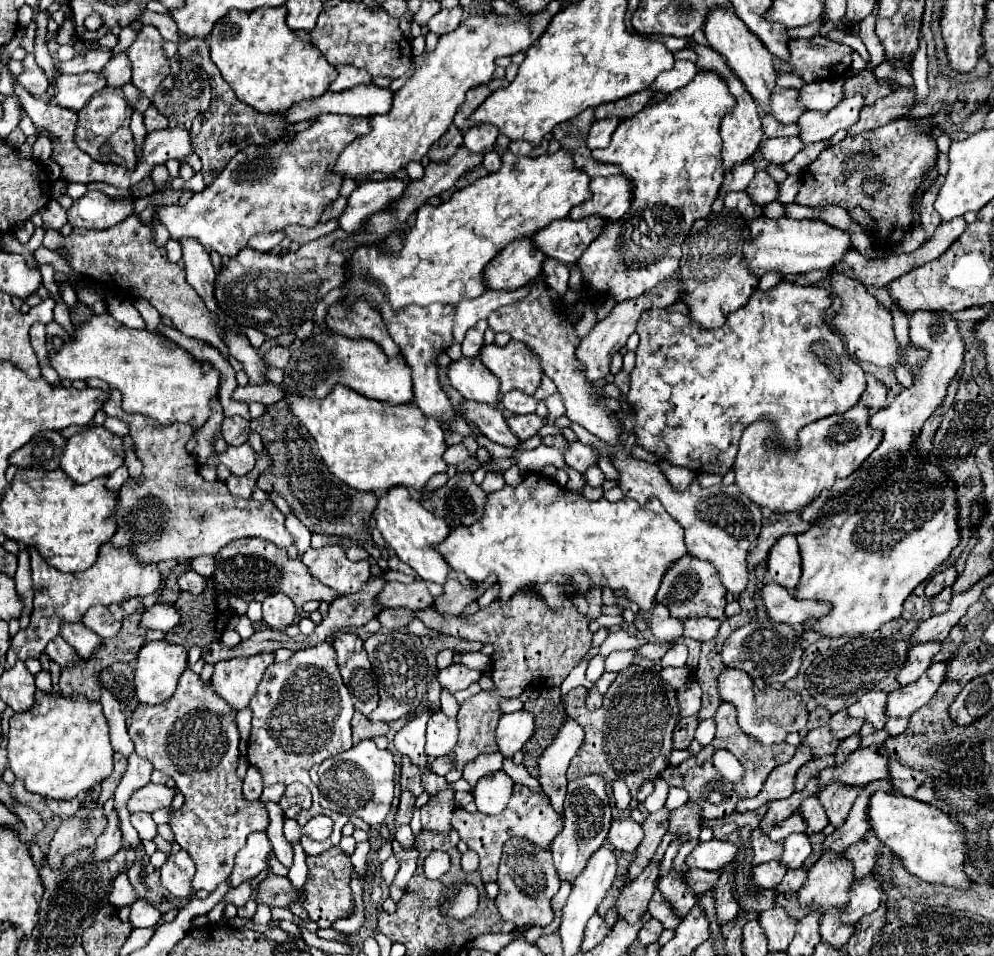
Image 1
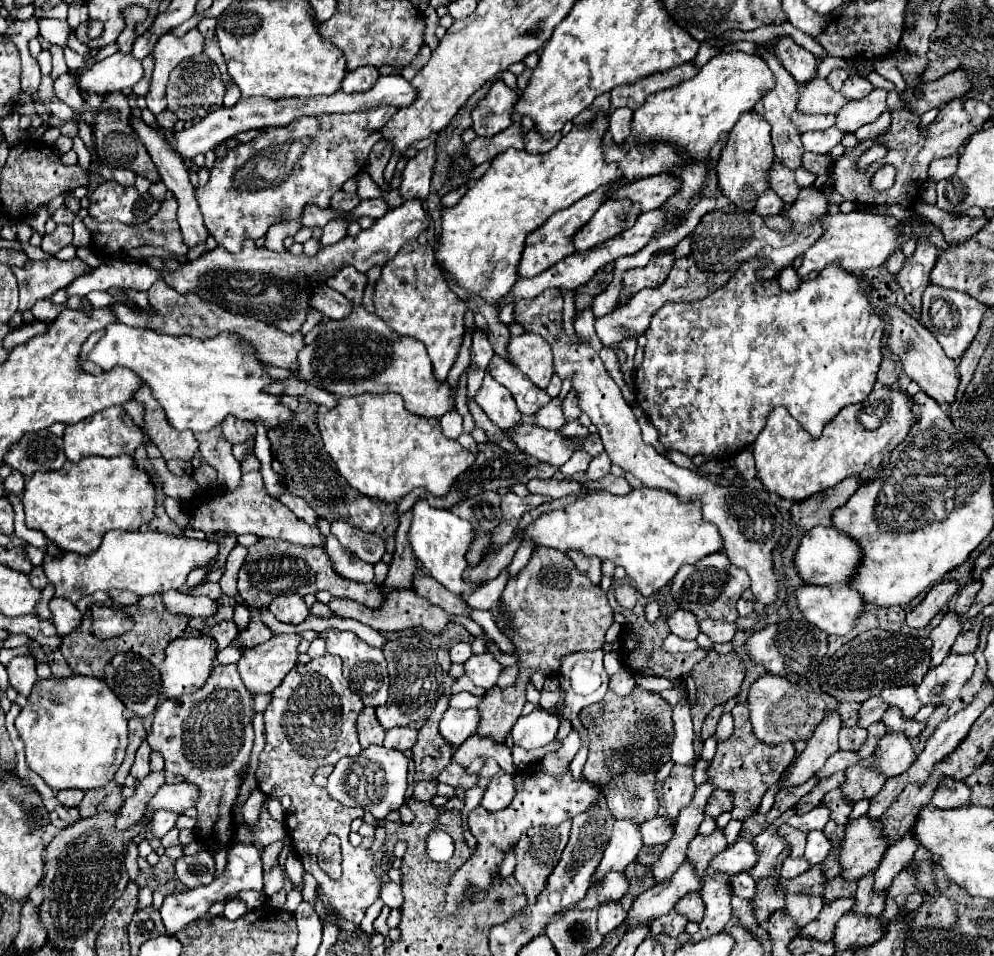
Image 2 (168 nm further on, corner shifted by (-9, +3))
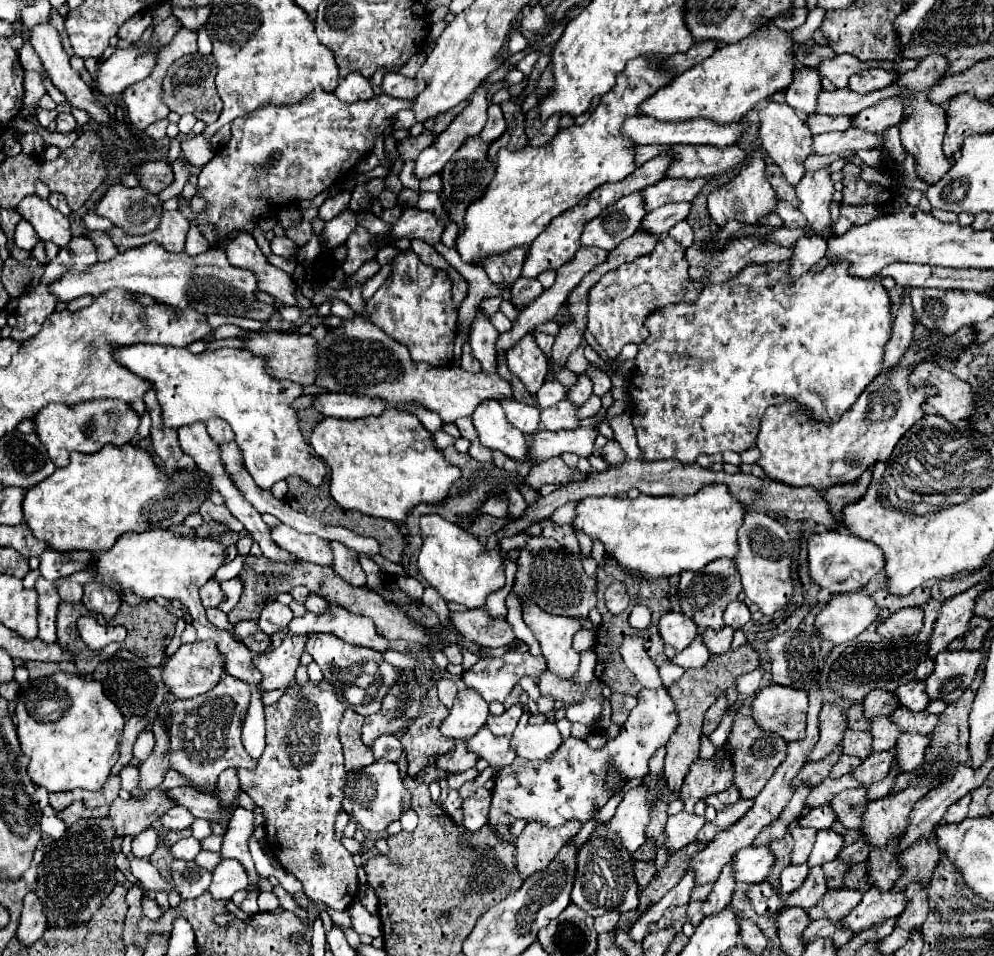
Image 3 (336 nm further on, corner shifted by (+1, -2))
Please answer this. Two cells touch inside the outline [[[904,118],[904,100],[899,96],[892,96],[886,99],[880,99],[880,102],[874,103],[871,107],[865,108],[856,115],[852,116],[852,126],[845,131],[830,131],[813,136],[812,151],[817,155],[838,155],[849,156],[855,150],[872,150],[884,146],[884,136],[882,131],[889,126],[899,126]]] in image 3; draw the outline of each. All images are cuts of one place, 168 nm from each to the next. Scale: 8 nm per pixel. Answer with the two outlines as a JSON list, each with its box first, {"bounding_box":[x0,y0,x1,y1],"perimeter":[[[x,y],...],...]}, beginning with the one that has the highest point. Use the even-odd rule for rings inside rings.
[{"bounding_box":[852,96,904,133],"perimeter":[[[899,96],[880,99],[871,107],[852,116],[853,128],[882,133],[889,126],[899,126],[904,118],[904,100]]]},{"bounding_box":[812,128,884,156],"perimeter":[[[853,128],[845,131],[830,131],[813,136],[812,151],[817,155],[849,156],[855,150],[872,150],[884,146],[882,133]]]}]

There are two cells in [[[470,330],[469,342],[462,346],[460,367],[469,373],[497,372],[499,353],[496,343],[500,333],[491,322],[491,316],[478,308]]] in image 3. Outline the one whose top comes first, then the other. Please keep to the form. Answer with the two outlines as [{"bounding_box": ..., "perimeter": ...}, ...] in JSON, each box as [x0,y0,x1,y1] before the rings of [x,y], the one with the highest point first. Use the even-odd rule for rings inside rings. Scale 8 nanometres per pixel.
[{"bounding_box":[468,308,500,372],"perimeter":[[[478,308],[470,330],[468,345],[481,365],[481,372],[497,372],[499,353],[496,351],[496,343],[500,333],[491,322],[491,316]]]},{"bounding_box":[460,343,481,373],"perimeter":[[[463,343],[462,347],[463,352],[461,353],[460,367],[469,373],[480,373],[481,365],[479,364],[479,361],[475,359],[471,346],[469,346],[468,343]]]}]

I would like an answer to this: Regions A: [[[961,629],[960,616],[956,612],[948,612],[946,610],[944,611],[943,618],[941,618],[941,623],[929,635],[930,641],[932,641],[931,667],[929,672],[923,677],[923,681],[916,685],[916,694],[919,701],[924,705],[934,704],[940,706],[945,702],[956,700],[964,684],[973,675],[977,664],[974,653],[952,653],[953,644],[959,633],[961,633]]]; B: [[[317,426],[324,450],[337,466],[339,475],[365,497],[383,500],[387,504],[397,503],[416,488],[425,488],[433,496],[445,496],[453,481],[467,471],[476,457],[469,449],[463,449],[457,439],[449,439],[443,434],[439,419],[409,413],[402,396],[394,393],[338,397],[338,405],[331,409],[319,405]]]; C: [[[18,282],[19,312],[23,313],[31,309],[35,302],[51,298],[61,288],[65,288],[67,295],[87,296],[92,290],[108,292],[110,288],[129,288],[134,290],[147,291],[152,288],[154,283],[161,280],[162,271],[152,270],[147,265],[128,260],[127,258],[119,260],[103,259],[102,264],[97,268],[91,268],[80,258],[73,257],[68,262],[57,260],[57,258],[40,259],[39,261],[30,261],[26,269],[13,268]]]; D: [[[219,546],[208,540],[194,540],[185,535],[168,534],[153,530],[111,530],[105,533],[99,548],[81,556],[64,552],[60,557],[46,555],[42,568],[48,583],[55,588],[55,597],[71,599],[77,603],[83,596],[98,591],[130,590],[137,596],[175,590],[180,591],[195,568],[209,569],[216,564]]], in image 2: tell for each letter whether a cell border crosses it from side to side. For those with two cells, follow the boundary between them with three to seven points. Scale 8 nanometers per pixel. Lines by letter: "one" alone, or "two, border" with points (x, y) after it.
A: two, border (951, 653), (938, 665), (930, 668)
B: one
C: two, border (94, 268), (89, 273), (77, 277), (66, 289)
D: one

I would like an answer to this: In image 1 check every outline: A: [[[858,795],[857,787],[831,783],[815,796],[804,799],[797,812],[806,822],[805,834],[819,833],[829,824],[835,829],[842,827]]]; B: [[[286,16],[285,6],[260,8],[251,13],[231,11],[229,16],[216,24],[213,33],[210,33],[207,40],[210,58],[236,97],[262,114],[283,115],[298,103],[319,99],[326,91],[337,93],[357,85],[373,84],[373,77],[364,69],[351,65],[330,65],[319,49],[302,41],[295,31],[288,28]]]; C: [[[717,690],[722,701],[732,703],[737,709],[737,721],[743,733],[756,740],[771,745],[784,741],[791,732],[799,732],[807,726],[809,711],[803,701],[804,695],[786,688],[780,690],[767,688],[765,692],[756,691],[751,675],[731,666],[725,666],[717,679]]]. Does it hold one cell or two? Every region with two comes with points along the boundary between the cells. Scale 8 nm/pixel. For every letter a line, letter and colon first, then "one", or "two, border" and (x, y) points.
A: two, border (816, 796), (823, 810), (829, 823)
B: two, border (335, 66), (336, 75), (329, 83), (329, 90)
C: one

